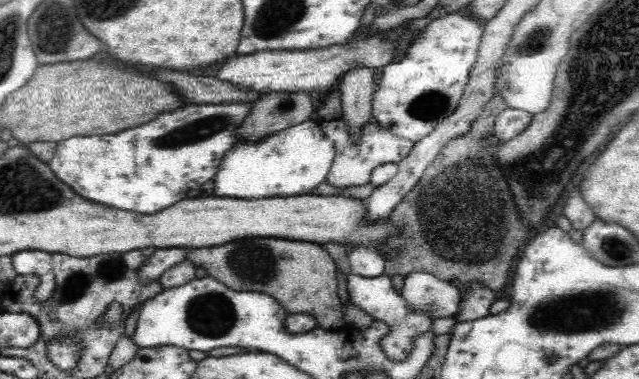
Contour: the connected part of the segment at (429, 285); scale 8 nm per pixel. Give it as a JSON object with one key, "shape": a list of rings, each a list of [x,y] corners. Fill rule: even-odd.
{"shape":[[[410,272],[404,278],[402,298],[408,310],[436,320],[454,316],[458,312],[462,294],[458,286],[444,282],[428,272]]]}

